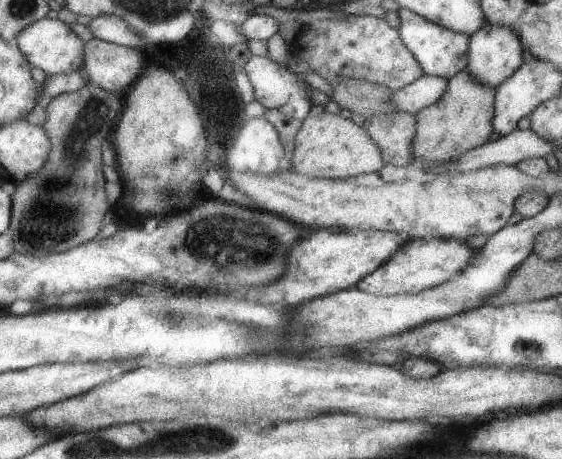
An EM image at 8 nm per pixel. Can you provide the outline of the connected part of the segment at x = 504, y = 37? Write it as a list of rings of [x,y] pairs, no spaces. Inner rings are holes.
[[[485,22],[483,27],[480,27],[468,37],[468,53],[467,53],[467,75],[471,75],[471,79],[475,83],[487,85],[495,89],[497,85],[507,81],[513,71],[517,71],[523,63],[523,46],[520,39],[513,35],[511,29],[507,27],[499,27],[499,25]]]

